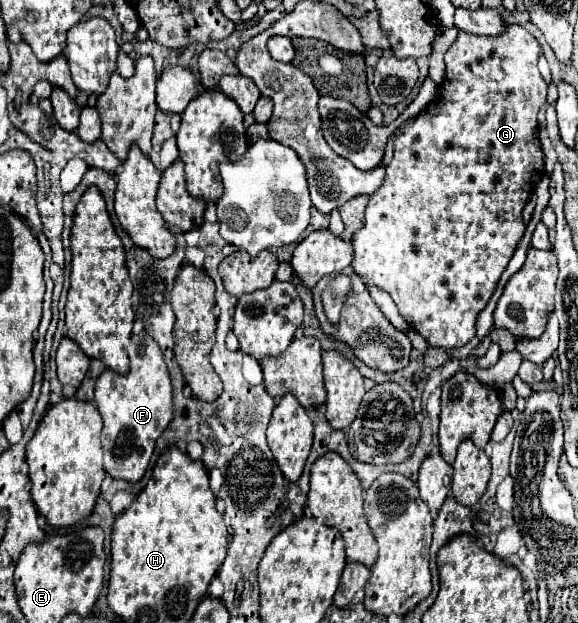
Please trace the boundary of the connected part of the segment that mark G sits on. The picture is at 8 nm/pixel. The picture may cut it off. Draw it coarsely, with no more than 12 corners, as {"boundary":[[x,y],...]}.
{"boundary":[[459,32],[353,270],[475,336],[545,174],[539,42]]}

